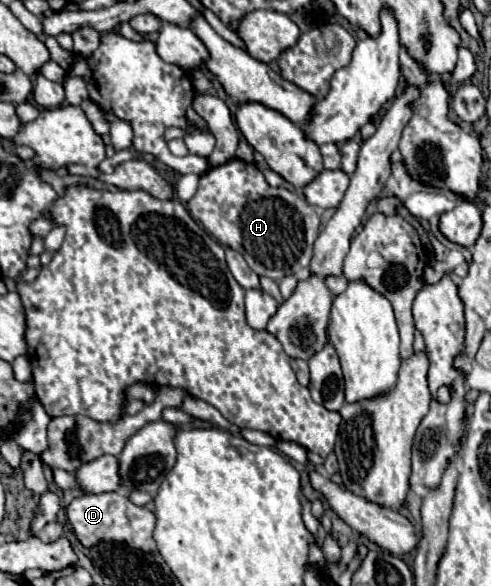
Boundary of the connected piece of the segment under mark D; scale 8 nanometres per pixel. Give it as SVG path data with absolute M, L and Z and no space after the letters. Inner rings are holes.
M103 492L103 494L83 494L75 498L67 508L67 518L77 534L79 542L85 548L95 546L97 542L115 542L127 544L139 552L155 552L153 528L155 528L155 512L145 506L135 506L127 496L119 492Z

